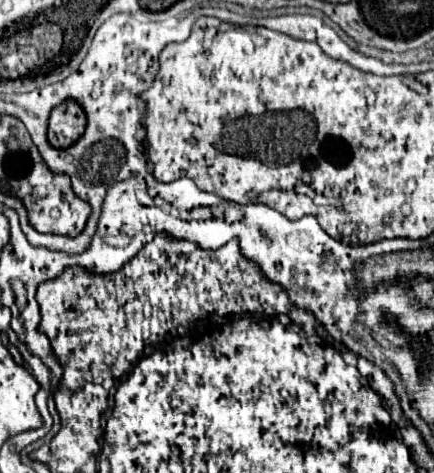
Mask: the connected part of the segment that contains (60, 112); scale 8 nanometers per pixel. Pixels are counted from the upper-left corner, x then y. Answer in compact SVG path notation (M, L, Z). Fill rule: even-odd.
M65 100L53 108L49 118L49 142L55 148L69 148L75 144L87 126L85 112L79 102Z

